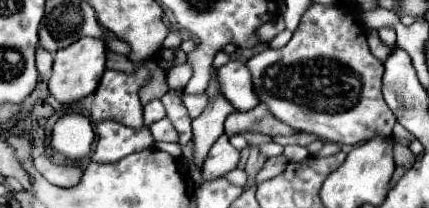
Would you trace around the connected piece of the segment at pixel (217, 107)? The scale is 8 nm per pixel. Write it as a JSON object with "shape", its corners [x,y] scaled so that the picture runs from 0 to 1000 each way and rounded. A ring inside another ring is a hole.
{"shape":[[[499,380],[490,389],[480,438],[490,447],[490,505],[480,514],[480,543],[471,543],[462,572],[448,582],[448,639],[452,639],[448,784],[457,793],[457,813],[471,803],[490,707],[522,639],[522,563],[531,563],[545,534],[536,495],[522,486],[517,447],[508,447],[508,399]]]}

